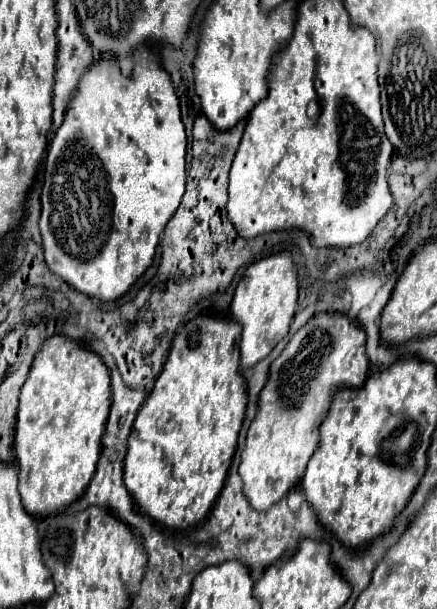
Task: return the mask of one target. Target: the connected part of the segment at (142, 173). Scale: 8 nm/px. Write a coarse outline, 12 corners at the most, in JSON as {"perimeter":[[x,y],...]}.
{"perimeter":[[171,75],[81,77],[45,157],[47,267],[115,301],[185,193]]}

